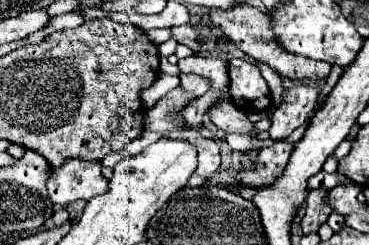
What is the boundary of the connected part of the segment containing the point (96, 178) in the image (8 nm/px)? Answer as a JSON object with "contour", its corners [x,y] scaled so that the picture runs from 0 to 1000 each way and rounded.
{"contour":[[[184,653],[163,694],[141,694],[130,735],[130,792],[141,824],[184,841],[211,808],[244,816],[260,792],[282,792],[293,776],[293,735],[276,718],[271,686],[271,661]]]}

